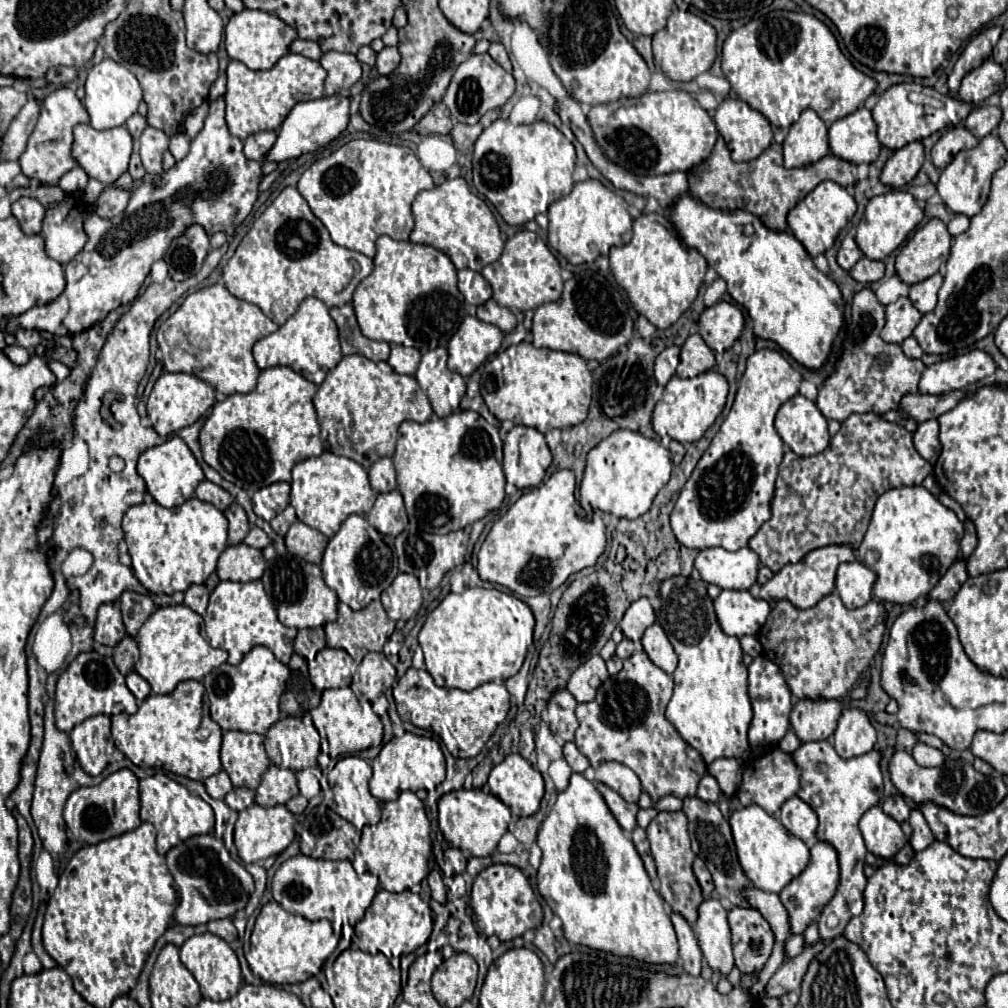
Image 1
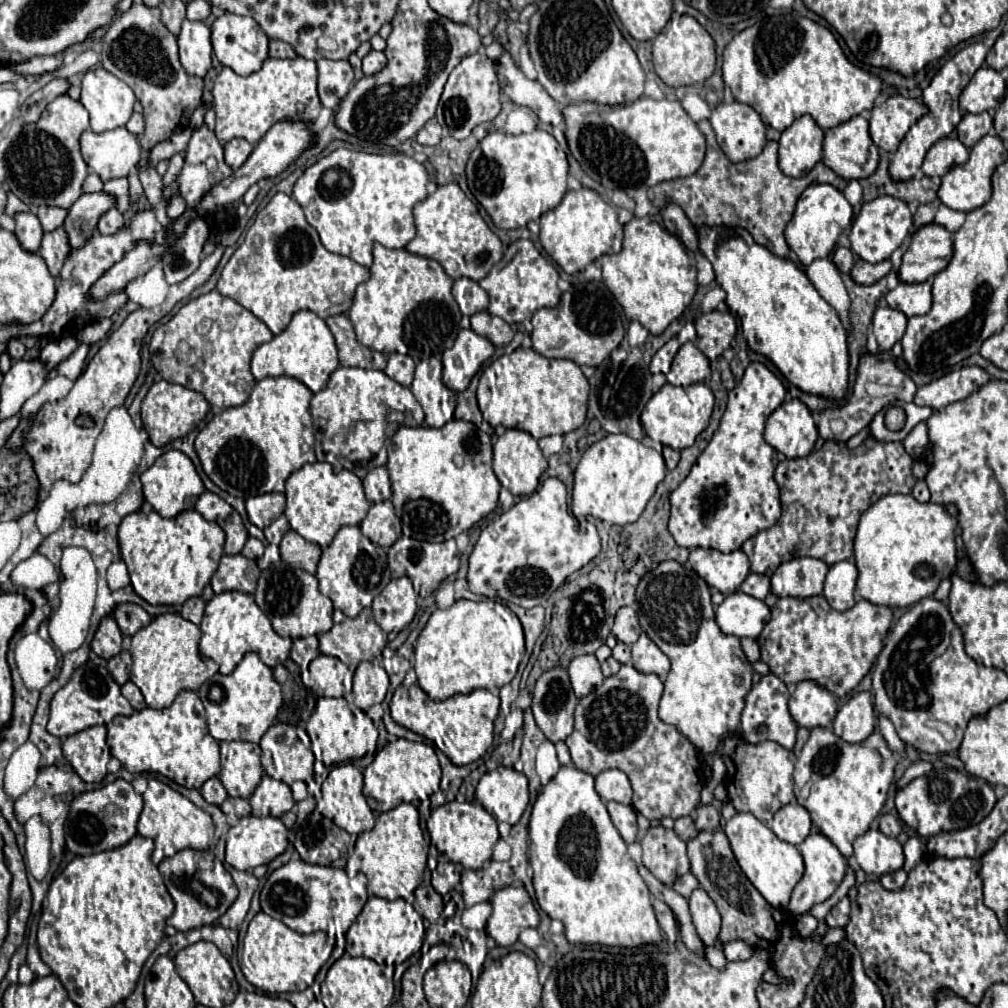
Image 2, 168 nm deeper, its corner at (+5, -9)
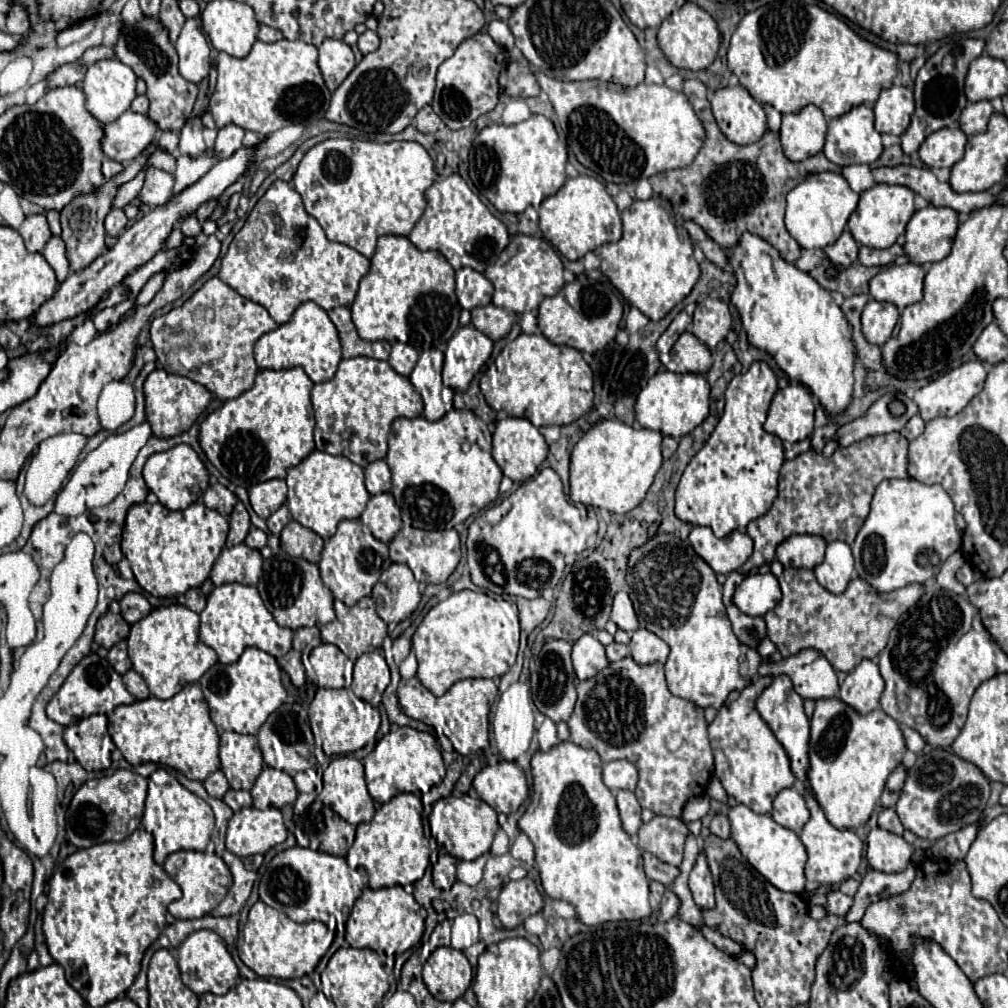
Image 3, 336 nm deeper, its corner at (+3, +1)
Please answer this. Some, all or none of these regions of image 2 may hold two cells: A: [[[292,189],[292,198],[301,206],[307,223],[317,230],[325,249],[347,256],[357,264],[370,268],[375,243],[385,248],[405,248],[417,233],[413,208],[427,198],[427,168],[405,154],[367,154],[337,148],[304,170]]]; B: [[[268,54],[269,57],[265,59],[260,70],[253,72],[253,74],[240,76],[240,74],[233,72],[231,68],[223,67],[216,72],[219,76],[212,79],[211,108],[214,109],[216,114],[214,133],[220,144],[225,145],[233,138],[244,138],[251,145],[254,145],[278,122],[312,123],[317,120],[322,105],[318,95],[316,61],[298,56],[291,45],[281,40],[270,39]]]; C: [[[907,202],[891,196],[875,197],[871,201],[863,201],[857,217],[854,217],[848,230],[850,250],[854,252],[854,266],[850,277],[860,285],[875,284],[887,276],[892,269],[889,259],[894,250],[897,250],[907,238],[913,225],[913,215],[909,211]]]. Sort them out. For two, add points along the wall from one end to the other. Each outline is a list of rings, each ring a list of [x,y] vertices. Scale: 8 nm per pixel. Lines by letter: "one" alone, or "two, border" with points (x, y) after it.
A: one
B: two, border (297, 56), (283, 58), (269, 57)
C: two, border (855, 256), (858, 255), (872, 263), (888, 259)

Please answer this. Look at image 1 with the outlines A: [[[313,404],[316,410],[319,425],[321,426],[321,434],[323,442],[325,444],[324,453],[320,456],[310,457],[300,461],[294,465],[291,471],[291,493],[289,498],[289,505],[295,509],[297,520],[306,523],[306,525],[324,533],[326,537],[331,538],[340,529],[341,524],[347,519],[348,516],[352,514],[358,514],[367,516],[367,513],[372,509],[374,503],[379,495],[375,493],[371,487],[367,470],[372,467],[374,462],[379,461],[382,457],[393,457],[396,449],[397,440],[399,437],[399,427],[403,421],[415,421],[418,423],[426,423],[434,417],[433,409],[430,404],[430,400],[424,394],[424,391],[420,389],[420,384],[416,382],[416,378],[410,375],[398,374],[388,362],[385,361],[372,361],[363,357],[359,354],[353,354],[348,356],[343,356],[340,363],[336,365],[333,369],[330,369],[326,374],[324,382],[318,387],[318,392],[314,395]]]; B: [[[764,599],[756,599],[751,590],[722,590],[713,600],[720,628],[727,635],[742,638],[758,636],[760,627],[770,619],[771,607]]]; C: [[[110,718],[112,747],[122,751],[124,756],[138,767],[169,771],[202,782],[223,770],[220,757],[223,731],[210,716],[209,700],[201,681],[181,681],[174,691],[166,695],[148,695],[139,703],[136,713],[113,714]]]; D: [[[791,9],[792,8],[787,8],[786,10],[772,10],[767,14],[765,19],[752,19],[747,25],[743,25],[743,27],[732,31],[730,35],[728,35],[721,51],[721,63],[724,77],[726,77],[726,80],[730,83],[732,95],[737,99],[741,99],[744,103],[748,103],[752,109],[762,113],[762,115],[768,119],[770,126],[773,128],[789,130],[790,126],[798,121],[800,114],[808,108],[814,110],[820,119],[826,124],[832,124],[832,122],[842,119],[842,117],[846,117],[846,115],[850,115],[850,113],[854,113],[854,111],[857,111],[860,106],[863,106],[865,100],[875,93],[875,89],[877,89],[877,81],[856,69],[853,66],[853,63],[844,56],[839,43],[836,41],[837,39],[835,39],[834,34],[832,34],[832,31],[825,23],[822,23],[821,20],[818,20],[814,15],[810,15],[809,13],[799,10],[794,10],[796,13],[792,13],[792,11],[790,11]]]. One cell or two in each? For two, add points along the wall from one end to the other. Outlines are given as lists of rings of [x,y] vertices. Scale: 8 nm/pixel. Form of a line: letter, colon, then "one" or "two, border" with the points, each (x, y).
A: two, border (325, 449), (341, 456), (352, 458), (366, 470)
B: one
C: one
D: one

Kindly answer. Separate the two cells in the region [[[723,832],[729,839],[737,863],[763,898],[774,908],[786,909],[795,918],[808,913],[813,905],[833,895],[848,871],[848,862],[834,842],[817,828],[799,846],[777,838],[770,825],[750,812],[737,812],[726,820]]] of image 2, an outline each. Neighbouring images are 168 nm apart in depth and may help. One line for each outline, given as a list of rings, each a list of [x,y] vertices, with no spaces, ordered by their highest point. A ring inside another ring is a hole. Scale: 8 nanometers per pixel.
[[[737,812],[726,822],[722,828],[723,832],[727,835],[737,863],[747,879],[757,888],[763,898],[770,902],[770,906],[786,909],[795,885],[804,874],[803,857],[801,857],[799,847],[777,838],[770,825],[761,822],[750,812]]]
[[[813,828],[804,842],[801,842],[798,847],[801,857],[803,857],[804,874],[799,883],[795,885],[789,899],[789,905],[786,906],[786,911],[792,913],[795,918],[808,913],[813,905],[830,898],[837,890],[837,886],[845,879],[845,872],[849,869],[847,866],[848,857],[843,856],[842,851],[838,850],[834,842],[831,842],[817,828]]]

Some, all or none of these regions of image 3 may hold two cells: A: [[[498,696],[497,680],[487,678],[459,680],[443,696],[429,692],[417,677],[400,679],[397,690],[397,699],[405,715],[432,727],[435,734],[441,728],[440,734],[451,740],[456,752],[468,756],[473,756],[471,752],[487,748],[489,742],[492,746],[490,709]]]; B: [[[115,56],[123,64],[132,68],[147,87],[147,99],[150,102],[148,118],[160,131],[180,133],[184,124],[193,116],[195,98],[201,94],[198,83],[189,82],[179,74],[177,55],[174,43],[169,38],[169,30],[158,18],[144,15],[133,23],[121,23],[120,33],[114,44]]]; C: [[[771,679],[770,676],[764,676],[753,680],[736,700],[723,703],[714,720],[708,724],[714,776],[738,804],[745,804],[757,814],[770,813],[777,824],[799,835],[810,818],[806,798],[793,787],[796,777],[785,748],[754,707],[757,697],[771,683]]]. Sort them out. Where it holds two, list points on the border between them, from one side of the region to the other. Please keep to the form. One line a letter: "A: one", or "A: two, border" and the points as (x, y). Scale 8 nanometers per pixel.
A: one
B: one
C: two, border (792, 787), (785, 787), (772, 800), (770, 813)

